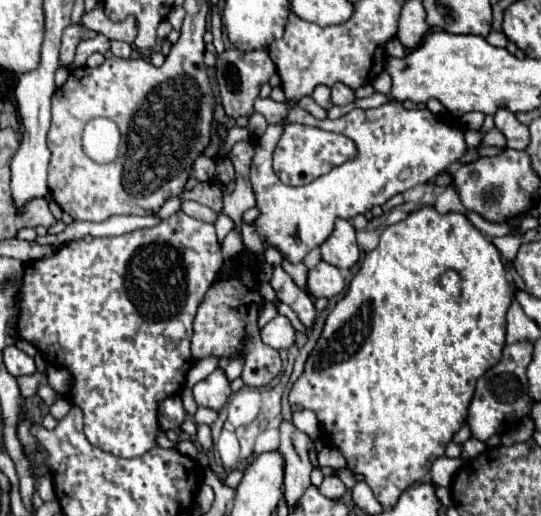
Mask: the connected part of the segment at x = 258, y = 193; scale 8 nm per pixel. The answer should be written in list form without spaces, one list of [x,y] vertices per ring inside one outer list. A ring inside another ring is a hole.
[[[389,100],[389,102],[385,102],[383,106],[379,106],[379,108],[371,108],[371,110],[361,110],[361,108],[355,108],[355,110],[351,110],[349,114],[345,114],[345,116],[341,116],[341,118],[337,118],[337,120],[329,120],[329,118],[325,118],[325,120],[317,120],[317,118],[313,118],[309,112],[301,110],[301,108],[295,104],[295,106],[291,106],[291,110],[289,110],[289,114],[287,114],[285,124],[269,124],[269,126],[267,126],[267,130],[265,130],[265,134],[263,134],[261,138],[255,138],[255,140],[253,140],[255,156],[253,156],[253,162],[251,162],[249,182],[251,182],[253,194],[255,194],[255,198],[257,198],[259,216],[257,216],[251,224],[255,226],[255,230],[257,230],[259,238],[263,240],[263,246],[265,246],[265,248],[277,248],[277,250],[281,252],[281,256],[283,256],[283,258],[287,258],[287,260],[289,260],[289,262],[293,262],[293,264],[299,264],[299,262],[301,262],[301,260],[303,260],[303,258],[305,258],[305,256],[307,256],[313,248],[321,246],[321,244],[329,238],[329,234],[331,234],[333,224],[335,224],[335,220],[337,220],[337,218],[347,218],[347,220],[351,220],[351,218],[353,218],[353,216],[357,216],[357,214],[365,214],[365,212],[367,212],[367,210],[371,210],[373,206],[381,206],[381,204],[385,204],[391,196],[395,196],[395,194],[399,194],[399,192],[405,192],[405,190],[409,190],[409,188],[413,188],[413,186],[417,186],[417,184],[425,184],[425,182],[429,182],[435,174],[445,172],[445,170],[447,170],[453,162],[457,162],[457,160],[463,156],[463,152],[467,150],[467,144],[465,144],[465,140],[463,140],[463,130],[449,126],[445,120],[441,120],[441,118],[439,118],[439,116],[435,116],[435,114],[431,114],[427,108],[425,108],[425,110],[405,110],[405,108],[401,106],[401,102],[395,102],[395,100]],[[293,122],[299,122],[299,124],[305,124],[305,126],[315,126],[315,128],[329,130],[329,132],[337,132],[337,134],[343,134],[343,136],[351,138],[351,140],[355,142],[355,146],[357,146],[357,156],[355,156],[353,160],[343,162],[341,166],[333,168],[329,174],[323,174],[323,176],[319,176],[317,180],[313,180],[313,182],[305,184],[305,186],[287,186],[287,184],[283,184],[283,182],[275,176],[275,172],[273,172],[273,168],[271,168],[271,156],[273,156],[273,150],[275,150],[275,146],[277,146],[277,140],[279,140],[279,138],[281,138],[281,134],[283,134],[283,126],[285,126],[285,124],[293,124]]]

